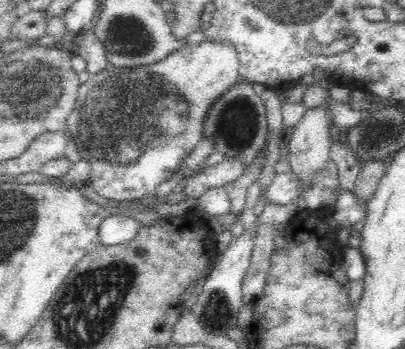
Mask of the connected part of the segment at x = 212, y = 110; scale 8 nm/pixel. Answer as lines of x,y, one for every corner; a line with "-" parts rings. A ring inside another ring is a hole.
233,83
223,94
212,102
206,112
202,138
212,138
214,151
223,152
224,158
238,158
249,168
257,154
265,150
268,137
267,108
253,89
252,83

